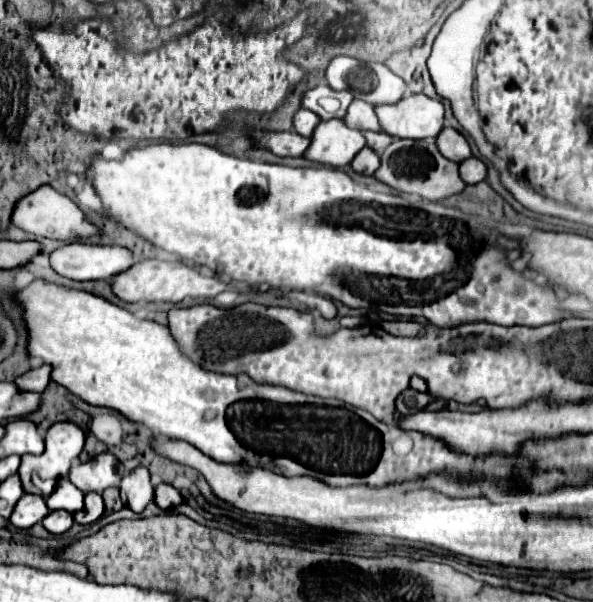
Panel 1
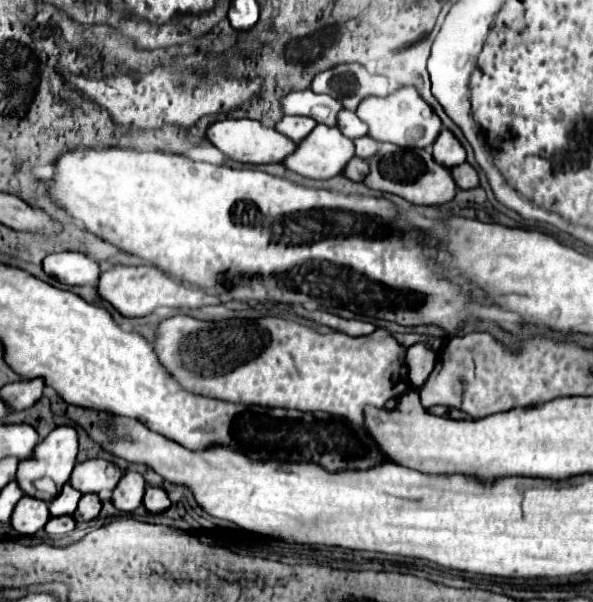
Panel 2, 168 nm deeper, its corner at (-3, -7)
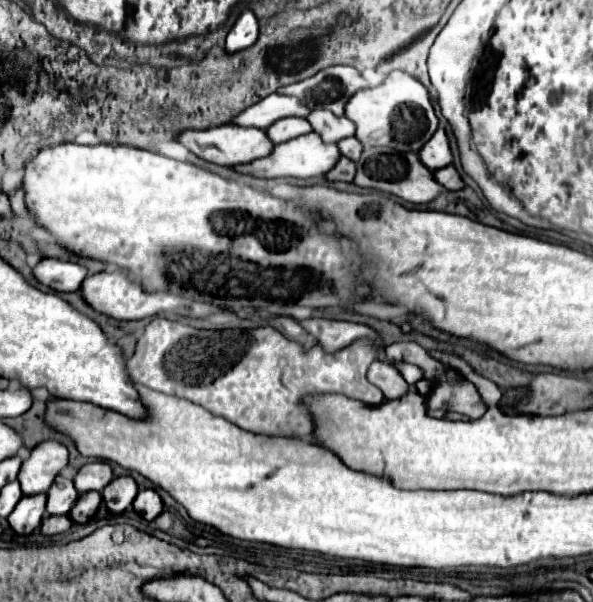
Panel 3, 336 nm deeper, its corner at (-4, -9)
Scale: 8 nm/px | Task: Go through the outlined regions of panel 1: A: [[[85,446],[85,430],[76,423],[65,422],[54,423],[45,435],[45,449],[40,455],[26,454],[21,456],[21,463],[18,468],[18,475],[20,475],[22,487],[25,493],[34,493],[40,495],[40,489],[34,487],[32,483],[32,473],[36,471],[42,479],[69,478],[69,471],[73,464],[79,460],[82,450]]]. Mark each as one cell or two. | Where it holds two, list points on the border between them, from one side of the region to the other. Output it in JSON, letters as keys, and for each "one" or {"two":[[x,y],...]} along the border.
{"A":"one"}

